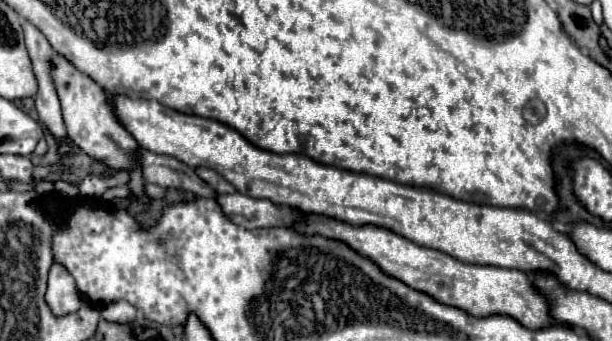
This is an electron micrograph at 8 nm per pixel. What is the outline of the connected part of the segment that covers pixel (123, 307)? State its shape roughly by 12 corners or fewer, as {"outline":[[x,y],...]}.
{"outline":[[126,300],[106,304],[102,318],[114,324],[128,324],[136,308]]}

